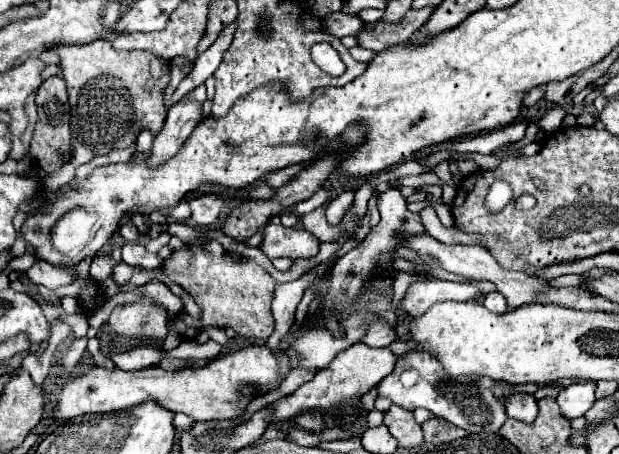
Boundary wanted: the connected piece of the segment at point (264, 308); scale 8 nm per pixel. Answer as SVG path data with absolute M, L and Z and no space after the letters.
M196 241L174 251L164 265L164 273L170 281L184 287L194 297L194 301L200 303L202 309L200 321L192 319L186 311L172 317L172 329L184 339L194 339L196 333L204 327L232 327L242 337L254 337L262 341L272 335L274 317L270 311L270 301L276 281L256 261L236 259L228 255L214 257L200 241Z

